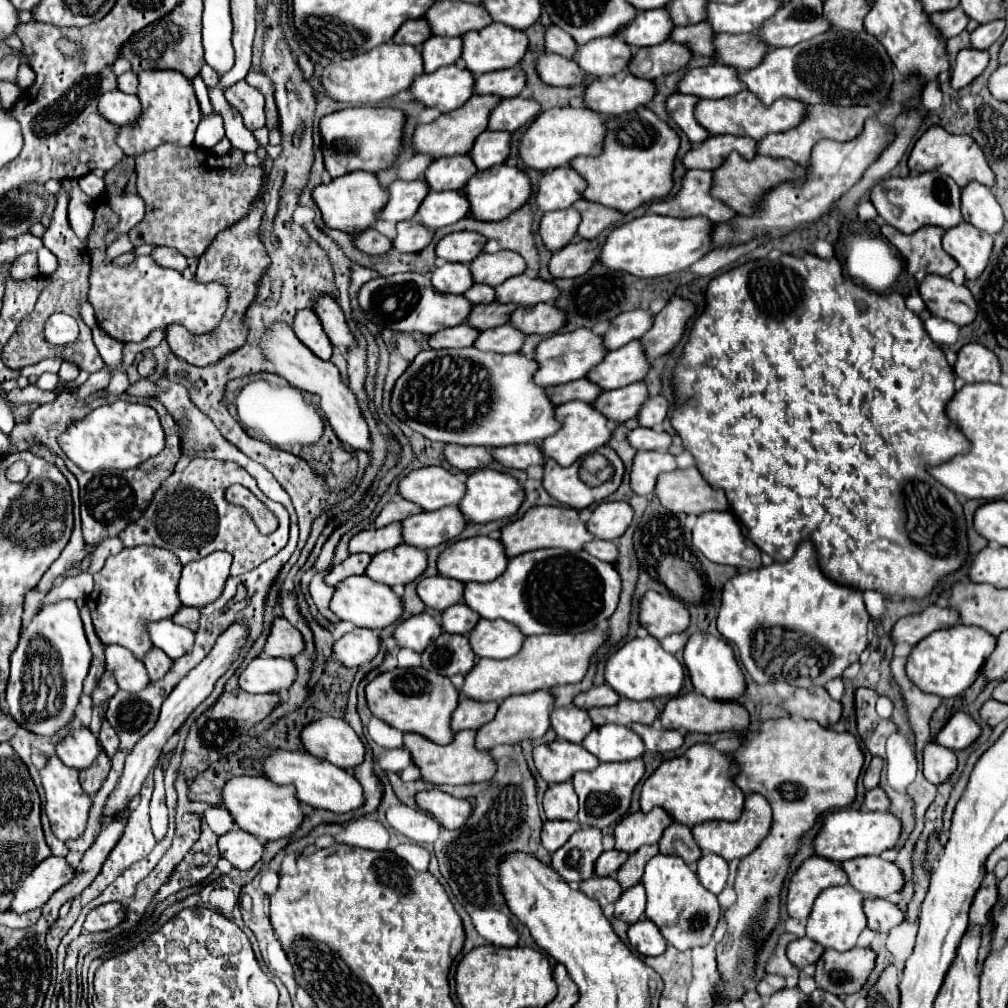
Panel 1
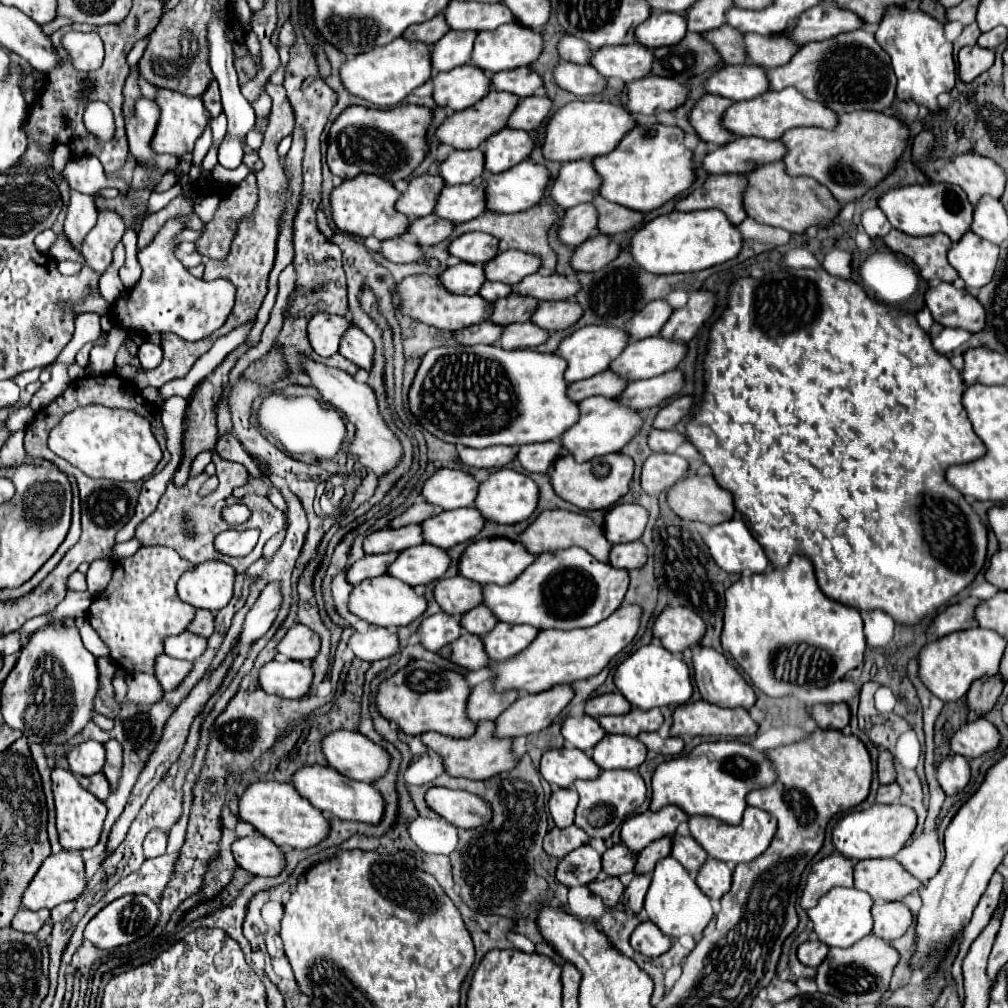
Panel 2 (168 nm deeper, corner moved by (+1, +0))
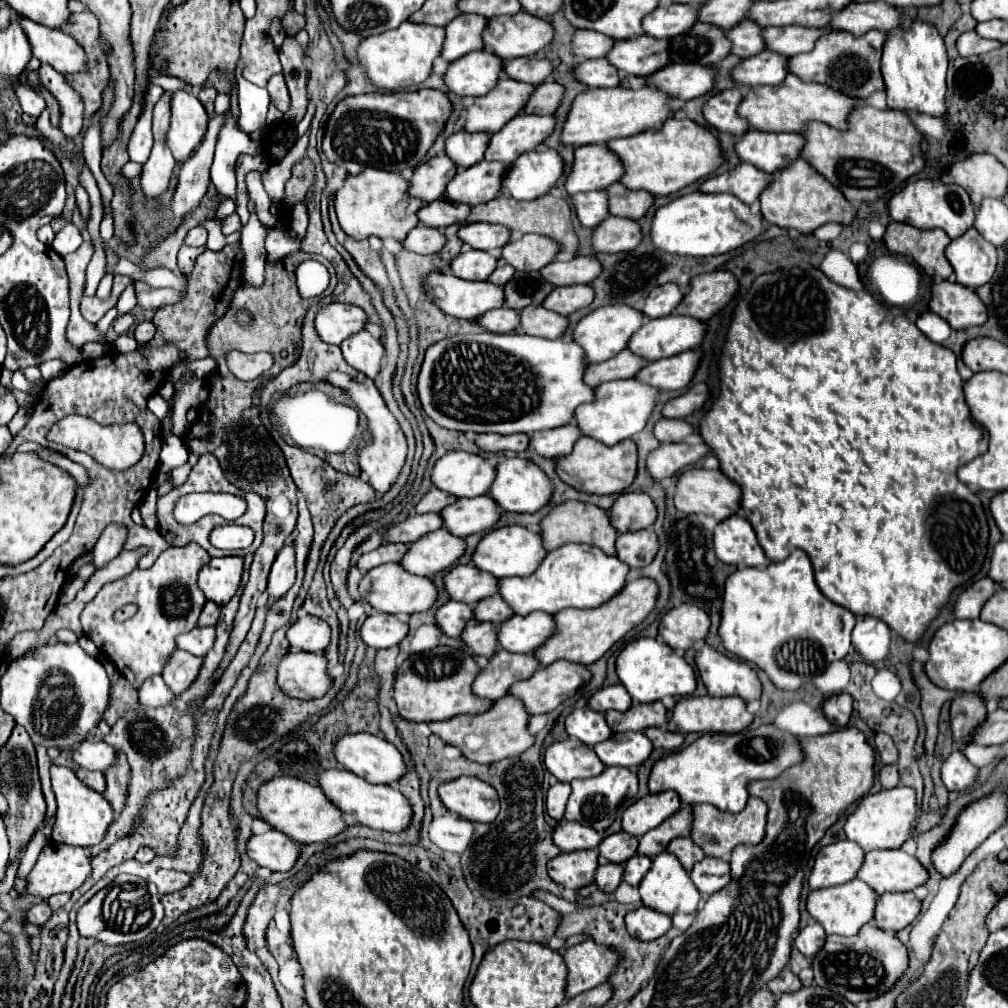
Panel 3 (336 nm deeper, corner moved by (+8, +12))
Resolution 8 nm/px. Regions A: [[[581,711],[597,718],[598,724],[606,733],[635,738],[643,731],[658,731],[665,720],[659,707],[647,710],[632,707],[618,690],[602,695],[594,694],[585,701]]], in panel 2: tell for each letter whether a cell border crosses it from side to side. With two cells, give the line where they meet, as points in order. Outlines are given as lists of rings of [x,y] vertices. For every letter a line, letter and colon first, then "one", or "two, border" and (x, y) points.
A: two, border (632, 707), (621, 714), (601, 714), (597, 718)

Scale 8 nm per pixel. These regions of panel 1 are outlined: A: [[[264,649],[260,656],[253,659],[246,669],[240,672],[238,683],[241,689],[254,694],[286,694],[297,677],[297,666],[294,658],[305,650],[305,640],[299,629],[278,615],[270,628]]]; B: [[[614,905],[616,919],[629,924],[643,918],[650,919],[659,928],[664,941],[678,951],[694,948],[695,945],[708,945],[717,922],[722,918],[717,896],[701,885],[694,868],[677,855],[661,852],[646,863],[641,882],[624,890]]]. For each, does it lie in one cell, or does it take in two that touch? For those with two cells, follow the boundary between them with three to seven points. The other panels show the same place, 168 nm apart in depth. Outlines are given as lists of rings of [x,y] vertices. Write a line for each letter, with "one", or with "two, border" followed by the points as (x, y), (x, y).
A: two, border (262, 654), (291, 658), (293, 660)
B: two, border (642, 881), (645, 890), (645, 909), (643, 913), (645, 917)

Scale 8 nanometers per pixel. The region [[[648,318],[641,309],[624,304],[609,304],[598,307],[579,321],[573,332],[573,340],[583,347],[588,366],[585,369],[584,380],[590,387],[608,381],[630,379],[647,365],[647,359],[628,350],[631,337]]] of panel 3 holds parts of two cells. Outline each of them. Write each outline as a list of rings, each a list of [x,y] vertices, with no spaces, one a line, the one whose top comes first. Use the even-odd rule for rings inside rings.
[[[624,304],[605,305],[591,311],[579,321],[573,332],[573,340],[583,347],[588,364],[608,361],[628,348],[631,337],[647,320],[641,309]]]
[[[625,348],[624,351],[619,352],[618,355],[611,357],[608,361],[588,364],[585,369],[584,380],[590,387],[597,388],[598,385],[608,381],[636,377],[647,363],[647,359]]]

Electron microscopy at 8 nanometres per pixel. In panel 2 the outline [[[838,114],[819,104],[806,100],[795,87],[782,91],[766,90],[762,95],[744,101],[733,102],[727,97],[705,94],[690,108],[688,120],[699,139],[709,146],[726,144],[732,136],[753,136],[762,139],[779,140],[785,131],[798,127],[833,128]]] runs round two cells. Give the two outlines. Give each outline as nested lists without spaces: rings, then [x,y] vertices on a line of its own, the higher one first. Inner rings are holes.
[[[785,87],[782,91],[766,90],[762,95],[744,101],[733,102],[726,112],[721,114],[720,126],[733,136],[753,136],[762,139],[779,140],[785,131],[798,127],[833,128],[838,114],[819,104],[806,100],[795,87]]]
[[[705,94],[690,108],[688,120],[699,139],[709,146],[726,144],[732,138],[730,131],[720,126],[721,114],[733,101],[727,97]]]

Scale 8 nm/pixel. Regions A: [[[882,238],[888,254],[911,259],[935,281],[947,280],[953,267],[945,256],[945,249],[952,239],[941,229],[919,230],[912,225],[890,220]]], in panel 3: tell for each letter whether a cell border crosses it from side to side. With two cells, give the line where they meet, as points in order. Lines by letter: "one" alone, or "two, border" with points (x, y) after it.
A: one

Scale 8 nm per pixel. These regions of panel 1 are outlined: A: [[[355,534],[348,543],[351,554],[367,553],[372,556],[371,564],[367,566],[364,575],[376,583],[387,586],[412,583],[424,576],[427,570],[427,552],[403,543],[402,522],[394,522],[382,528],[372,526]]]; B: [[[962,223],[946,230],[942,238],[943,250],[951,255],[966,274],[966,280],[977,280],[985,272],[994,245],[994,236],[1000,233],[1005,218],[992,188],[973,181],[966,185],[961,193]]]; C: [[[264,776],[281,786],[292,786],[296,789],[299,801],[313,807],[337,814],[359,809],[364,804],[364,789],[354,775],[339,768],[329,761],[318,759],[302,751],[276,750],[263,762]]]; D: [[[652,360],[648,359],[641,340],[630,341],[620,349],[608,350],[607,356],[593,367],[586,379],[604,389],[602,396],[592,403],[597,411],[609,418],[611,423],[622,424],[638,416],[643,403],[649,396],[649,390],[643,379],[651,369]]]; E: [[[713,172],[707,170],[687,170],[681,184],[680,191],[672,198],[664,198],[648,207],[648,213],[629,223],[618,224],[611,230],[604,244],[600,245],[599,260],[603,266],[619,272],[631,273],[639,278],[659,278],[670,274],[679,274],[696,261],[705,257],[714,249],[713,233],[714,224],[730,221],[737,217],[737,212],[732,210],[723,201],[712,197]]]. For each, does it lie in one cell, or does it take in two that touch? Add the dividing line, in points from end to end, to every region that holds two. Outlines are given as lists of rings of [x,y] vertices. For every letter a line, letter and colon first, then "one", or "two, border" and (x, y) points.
A: two, border (402, 543), (377, 552), (372, 556)
B: two, border (962, 221), (967, 221), (993, 236)
C: one
D: two, border (642, 380), (639, 379), (618, 388), (604, 390)
E: two, border (648, 213), (655, 212), (673, 217), (703, 215), (714, 223)

